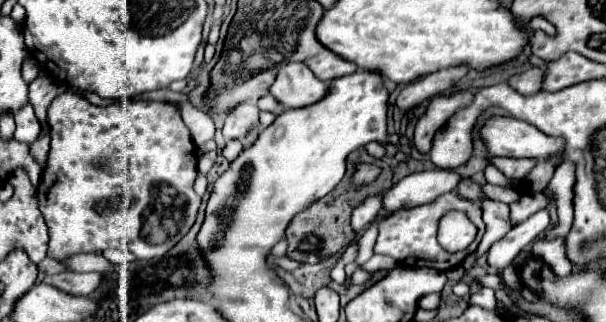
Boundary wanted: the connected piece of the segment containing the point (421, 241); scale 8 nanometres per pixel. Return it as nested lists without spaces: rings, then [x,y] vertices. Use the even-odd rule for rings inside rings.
[[[446,192],[442,196],[438,196],[434,202],[430,204],[424,204],[424,206],[418,206],[418,210],[400,210],[398,214],[390,214],[388,218],[384,218],[380,224],[378,224],[378,238],[376,238],[376,244],[374,244],[374,252],[376,254],[386,254],[386,256],[392,256],[396,262],[404,264],[404,262],[410,262],[410,266],[430,266],[430,268],[436,268],[436,270],[448,270],[456,264],[462,264],[462,260],[476,250],[476,246],[480,244],[482,240],[482,234],[484,234],[484,222],[482,222],[482,210],[476,202],[472,200],[466,200],[454,192]],[[450,208],[456,208],[456,210],[462,210],[468,214],[468,218],[476,224],[478,228],[478,238],[466,248],[462,250],[462,254],[448,254],[444,252],[444,248],[440,248],[438,240],[436,240],[436,228],[438,228],[438,218],[448,212]]]

